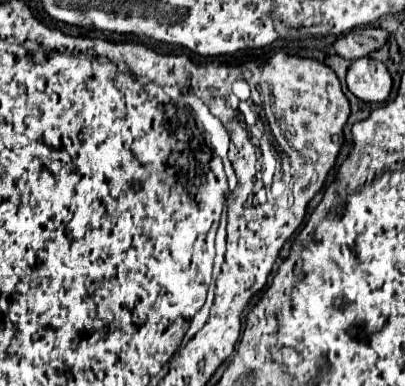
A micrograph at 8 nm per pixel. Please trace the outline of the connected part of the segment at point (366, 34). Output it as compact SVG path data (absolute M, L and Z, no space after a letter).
M364 27L364 29L354 29L346 37L338 39L332 49L336 55L344 59L360 59L366 57L368 53L380 49L388 39L388 33L378 29L378 27Z

